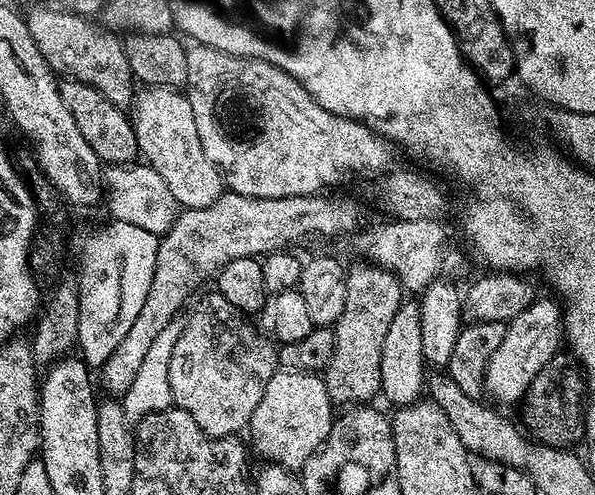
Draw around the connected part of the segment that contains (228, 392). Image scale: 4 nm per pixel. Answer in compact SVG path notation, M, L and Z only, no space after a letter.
M211 292L207 298L200 298L197 299L198 307L191 312L190 319L185 319L180 340L176 340L176 348L172 348L172 360L168 364L172 400L174 406L188 412L188 416L192 416L192 420L196 420L196 424L200 424L208 436L238 436L249 427L252 412L256 412L256 404L260 404L260 396L264 396L264 388L268 388L268 380L272 380L275 370L279 369L278 352L275 343L265 333L262 335L250 323L253 321L247 315L228 304L222 294Z

